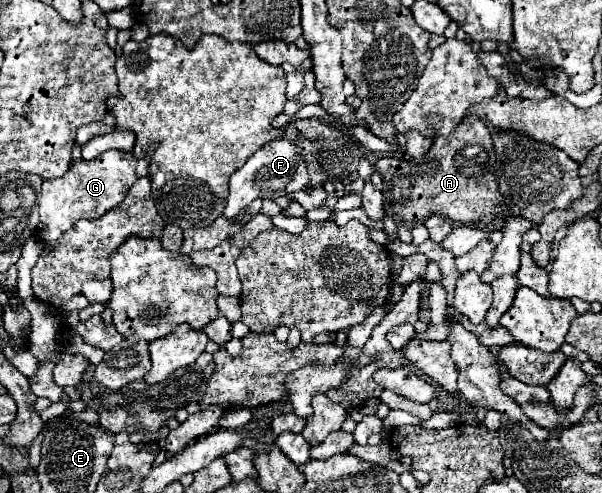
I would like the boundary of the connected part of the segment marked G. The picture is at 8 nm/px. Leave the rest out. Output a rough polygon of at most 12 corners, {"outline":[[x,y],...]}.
{"outline":[[109,150],[45,180],[35,236],[55,244],[149,178],[149,156]]}

